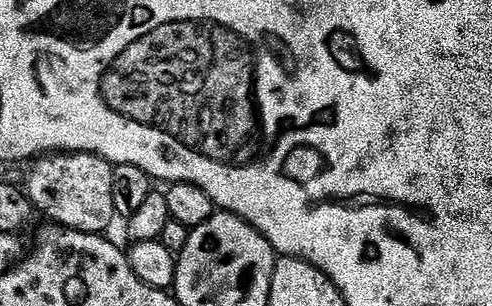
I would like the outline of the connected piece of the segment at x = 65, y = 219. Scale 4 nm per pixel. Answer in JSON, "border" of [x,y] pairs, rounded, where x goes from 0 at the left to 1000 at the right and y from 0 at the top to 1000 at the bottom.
{"border":[[[128,497],[96,507],[69,542],[61,562],[61,592],[49,601],[49,624],[59,641],[63,670],[75,690],[79,680],[102,716],[96,722],[157,758],[207,765],[236,719],[230,673],[234,539],[222,523],[185,497]]]}

